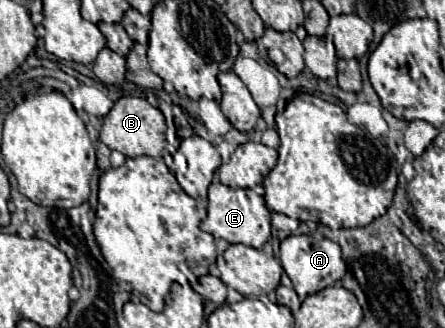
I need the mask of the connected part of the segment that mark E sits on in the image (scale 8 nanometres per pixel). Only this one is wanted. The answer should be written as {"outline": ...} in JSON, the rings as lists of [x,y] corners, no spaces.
{"outline":[[[215,178],[209,186],[207,218],[201,222],[201,228],[215,238],[223,238],[231,244],[263,248],[263,244],[271,238],[271,212],[267,210],[263,196],[257,196],[253,190],[229,188]]]}

